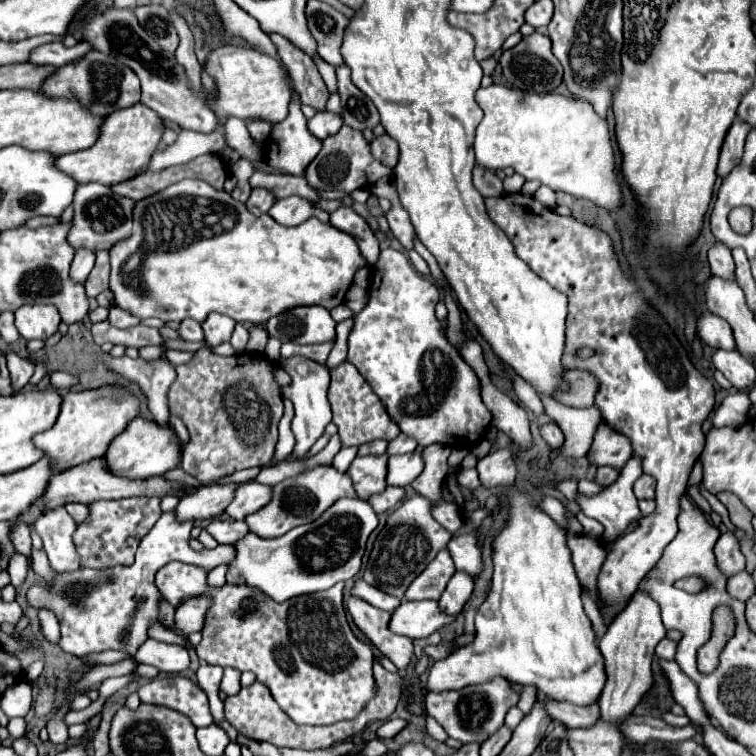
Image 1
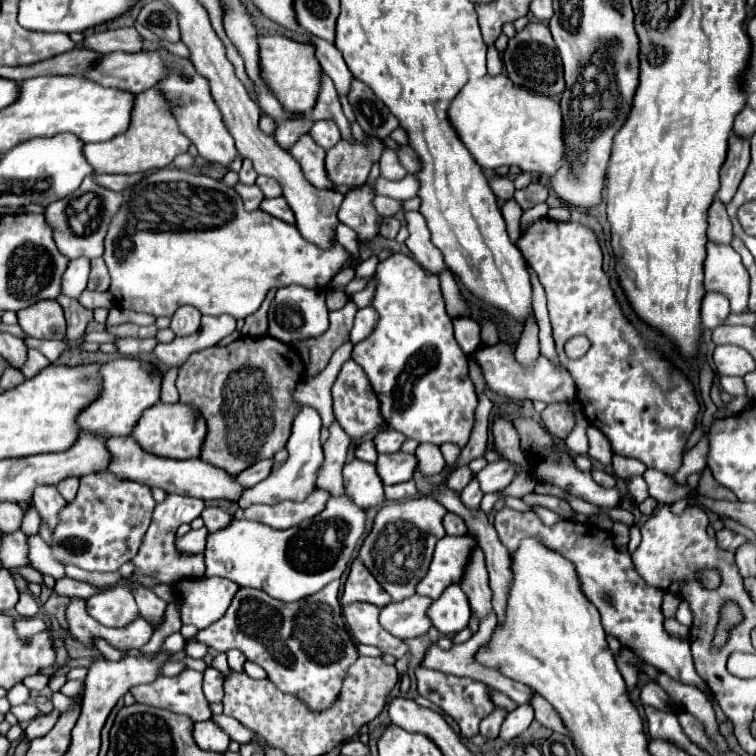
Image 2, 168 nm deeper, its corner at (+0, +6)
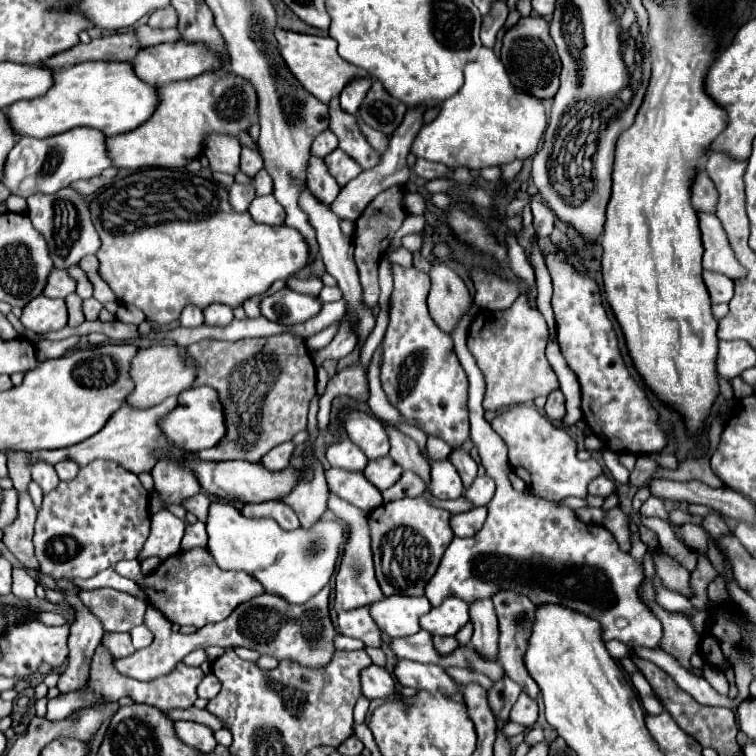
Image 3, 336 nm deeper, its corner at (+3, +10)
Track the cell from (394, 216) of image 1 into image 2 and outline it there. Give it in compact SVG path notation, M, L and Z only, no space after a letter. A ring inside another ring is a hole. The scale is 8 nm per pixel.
M407 211L405 221L407 221L407 231L409 231L405 245L409 247L413 259L431 273L439 273L441 269L445 269L439 249L429 239L429 229L425 225L423 215L417 211Z

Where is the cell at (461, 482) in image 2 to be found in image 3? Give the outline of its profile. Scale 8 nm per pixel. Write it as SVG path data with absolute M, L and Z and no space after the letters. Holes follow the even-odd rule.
M444 459L444 461L432 461L430 463L430 483L428 493L436 499L458 499L462 495L462 481L456 471L456 467Z

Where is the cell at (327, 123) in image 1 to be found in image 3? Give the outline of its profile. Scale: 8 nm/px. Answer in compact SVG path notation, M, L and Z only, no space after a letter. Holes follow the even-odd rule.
M326 129L324 133L320 133L320 135L314 139L314 143L312 143L312 155L314 155L314 157L326 157L326 155L332 153L336 147L338 147L336 135Z

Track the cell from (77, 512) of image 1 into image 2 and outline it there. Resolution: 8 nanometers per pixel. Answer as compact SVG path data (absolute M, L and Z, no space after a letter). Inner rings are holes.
M67 477L65 481L61 481L61 483L57 485L57 489L59 489L61 497L63 497L67 503L71 503L71 501L75 501L75 495L77 495L77 489L79 489L79 479Z

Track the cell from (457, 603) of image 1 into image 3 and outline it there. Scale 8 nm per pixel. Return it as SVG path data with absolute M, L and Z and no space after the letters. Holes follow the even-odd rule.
M448 597L440 607L434 607L430 613L420 617L420 627L432 635L452 637L468 621L468 603L458 597Z

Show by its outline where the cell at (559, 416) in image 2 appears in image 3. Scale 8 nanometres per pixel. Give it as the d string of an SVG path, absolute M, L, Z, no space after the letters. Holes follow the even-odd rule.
M560 389L552 391L548 395L548 401L546 401L546 407L544 407L546 415L552 419L552 421L560 421L564 415L566 415L566 409L564 409L564 395Z

